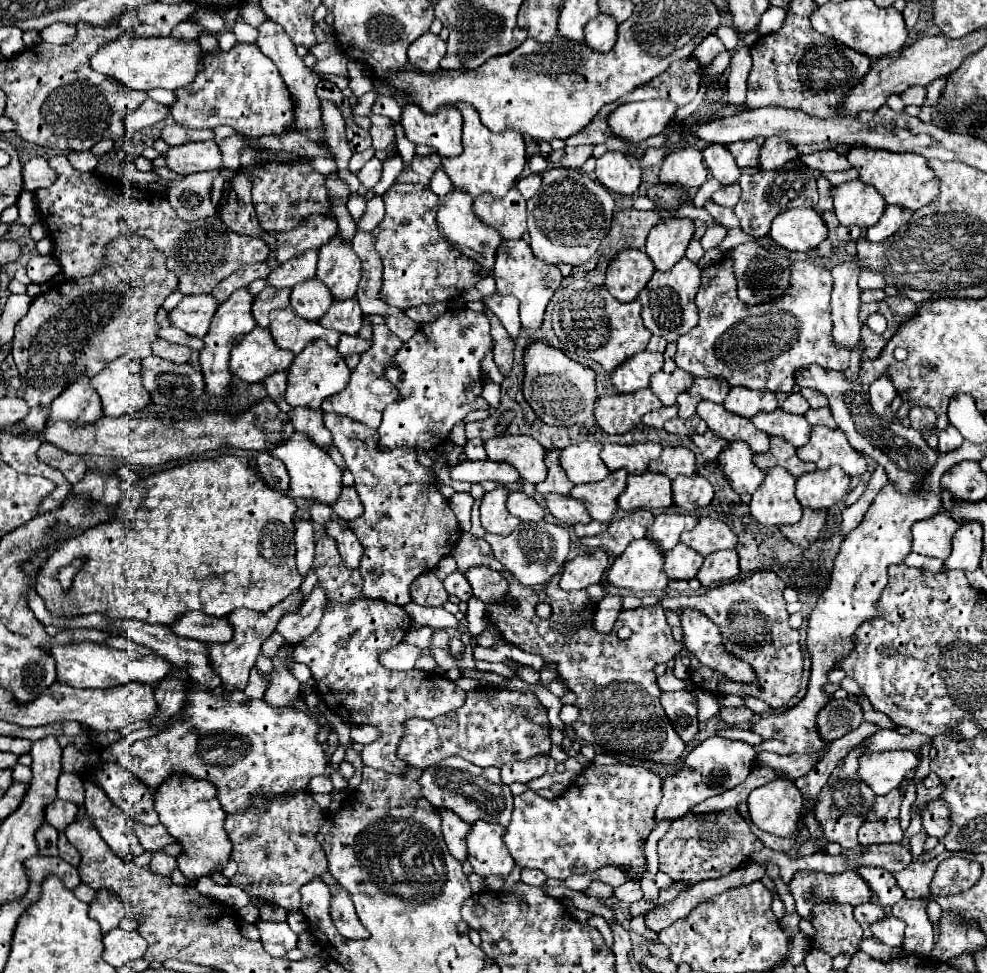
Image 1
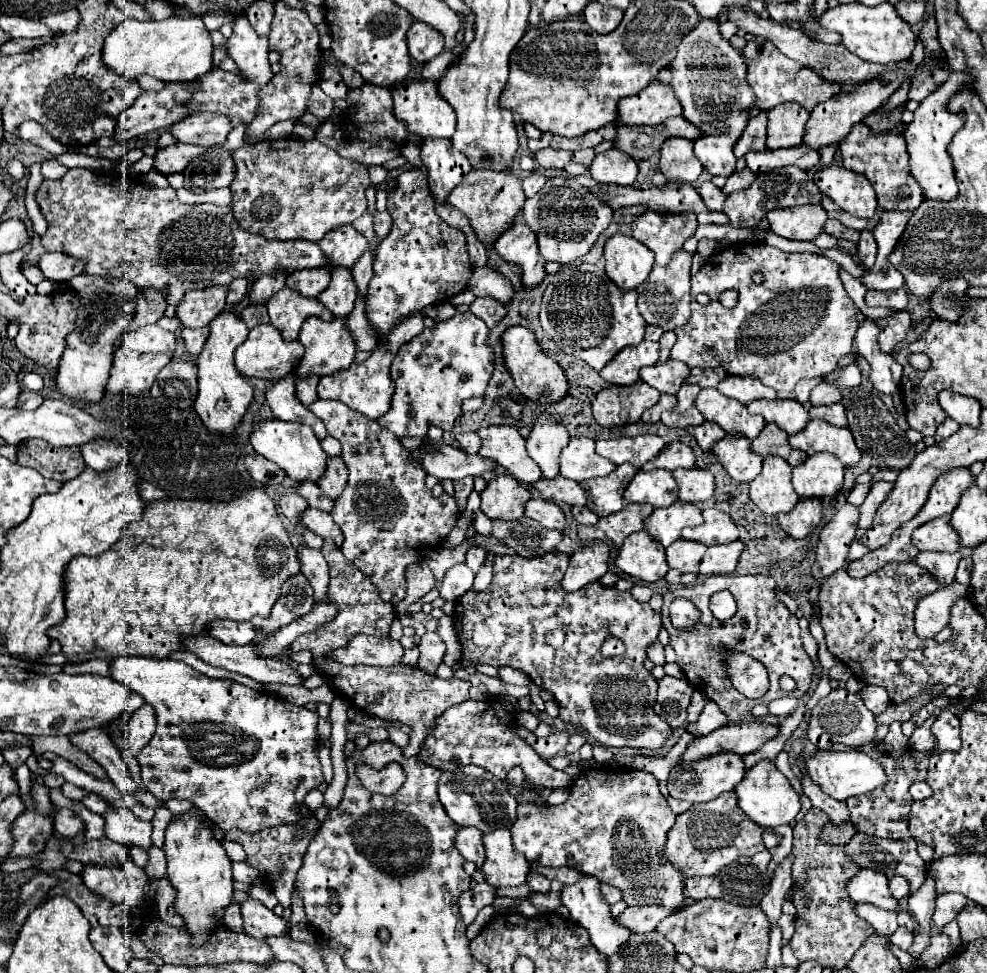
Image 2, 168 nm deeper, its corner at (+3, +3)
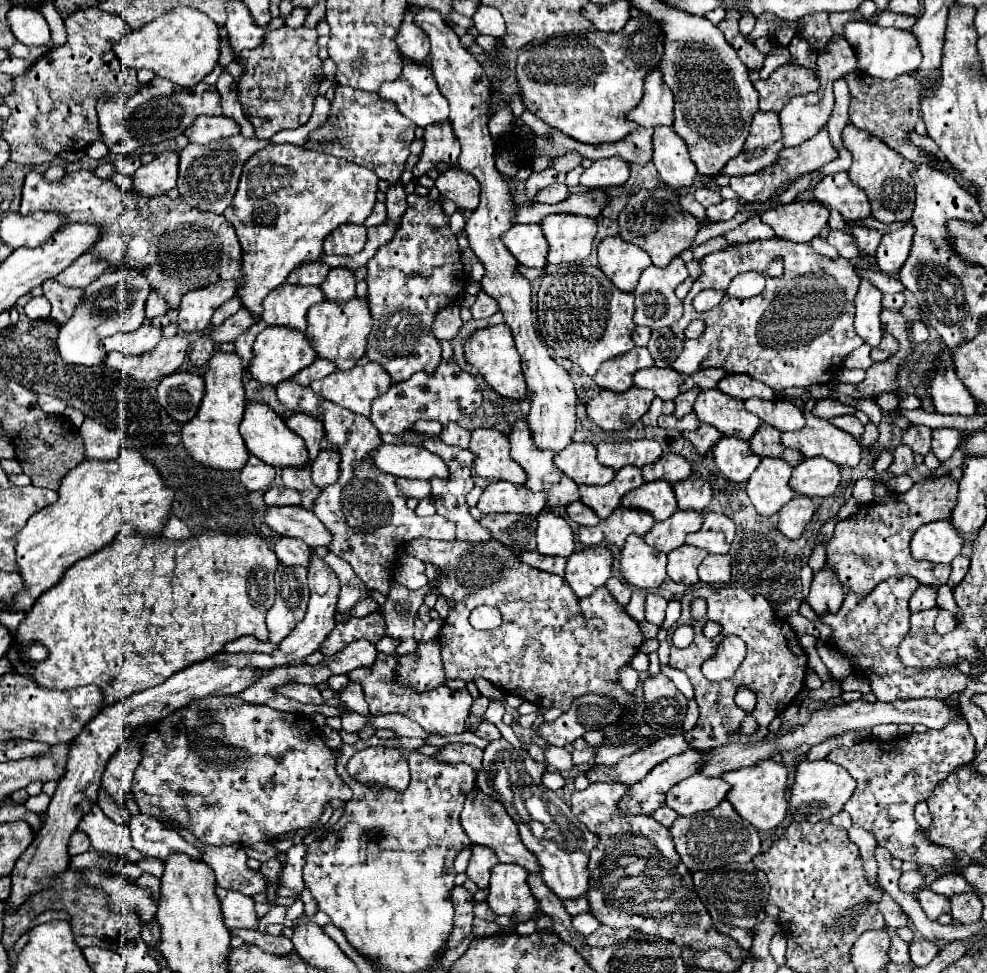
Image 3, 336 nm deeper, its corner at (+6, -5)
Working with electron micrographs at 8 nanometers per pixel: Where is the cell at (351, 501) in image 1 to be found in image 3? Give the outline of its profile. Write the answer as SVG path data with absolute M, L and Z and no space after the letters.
M323 448L319 456L311 462L311 472L315 486L323 488L327 484L333 484L339 478L339 452Z

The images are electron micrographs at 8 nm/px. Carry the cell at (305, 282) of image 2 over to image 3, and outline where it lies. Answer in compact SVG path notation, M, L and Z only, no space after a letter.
M311 260L307 264L299 264L299 268L295 268L295 272L291 272L287 282L289 284L301 284L301 286L319 286L327 278L329 270L331 268L325 262Z

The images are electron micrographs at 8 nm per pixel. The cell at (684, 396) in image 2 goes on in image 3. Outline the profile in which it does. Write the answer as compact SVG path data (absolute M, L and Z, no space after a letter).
M691 388L691 390L687 390L675 398L675 416L677 418L681 418L693 410L693 402L695 402L699 392L701 392L701 388Z

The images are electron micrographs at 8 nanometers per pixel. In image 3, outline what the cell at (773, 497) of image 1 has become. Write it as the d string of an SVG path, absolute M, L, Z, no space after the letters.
M763 458L759 468L747 480L747 494L763 516L777 514L793 496L795 492L789 488L791 466L781 458Z

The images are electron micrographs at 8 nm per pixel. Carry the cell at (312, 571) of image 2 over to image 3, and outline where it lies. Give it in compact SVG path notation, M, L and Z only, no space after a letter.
M281 536L281 538L277 538L277 542L275 542L275 546L273 546L273 552L277 554L277 558L279 558L283 564L309 566L311 550L309 550L309 546L307 546L303 540Z

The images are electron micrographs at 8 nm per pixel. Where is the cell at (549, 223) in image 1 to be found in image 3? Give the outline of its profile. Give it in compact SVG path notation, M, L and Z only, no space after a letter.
M551 214L541 222L541 228L549 242L549 264L567 264L585 260L591 252L597 224L589 216L575 214Z

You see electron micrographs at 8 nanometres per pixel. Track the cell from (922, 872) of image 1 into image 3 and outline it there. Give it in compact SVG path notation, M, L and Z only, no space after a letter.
M943 876L931 884L931 890L943 896L953 896L953 892L971 892L961 876Z

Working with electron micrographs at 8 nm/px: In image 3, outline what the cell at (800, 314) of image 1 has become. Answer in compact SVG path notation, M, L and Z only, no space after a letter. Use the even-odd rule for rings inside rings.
M779 236L769 240L753 240L733 244L721 252L707 254L701 264L701 276L683 300L683 316L675 322L673 332L685 334L691 320L703 320L705 330L695 340L683 340L685 348L673 362L681 374L693 374L701 368L723 368L729 374L749 374L775 392L783 388L809 388L813 384L829 384L843 368L843 360L863 344L853 328L855 294L859 276L853 262L845 258L827 258L813 250L811 244L795 244ZM783 260L783 276L771 278L765 270L769 262ZM741 272L759 272L767 278L767 286L759 296L735 298L723 296L721 304L709 312L697 312L691 300L705 288L727 290L729 282Z

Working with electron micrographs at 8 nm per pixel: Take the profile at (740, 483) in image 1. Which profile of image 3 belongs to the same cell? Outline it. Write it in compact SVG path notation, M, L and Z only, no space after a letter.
M721 436L713 446L713 456L717 468L733 482L747 482L761 462L761 458L751 452L749 442L735 436Z

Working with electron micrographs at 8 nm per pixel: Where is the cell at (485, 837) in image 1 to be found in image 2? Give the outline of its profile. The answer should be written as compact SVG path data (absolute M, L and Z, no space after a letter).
M500 828L496 832L488 832L482 836L486 860L482 864L482 874L486 882L500 888L500 886L520 886L526 882L526 874L530 872L530 864L522 860L514 852L510 830Z

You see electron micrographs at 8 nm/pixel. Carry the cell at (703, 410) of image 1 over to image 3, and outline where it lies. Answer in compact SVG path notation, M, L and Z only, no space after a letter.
M719 388L701 390L693 406L697 418L715 426L725 436L737 436L749 440L759 428L759 416L747 412L743 400L719 392Z

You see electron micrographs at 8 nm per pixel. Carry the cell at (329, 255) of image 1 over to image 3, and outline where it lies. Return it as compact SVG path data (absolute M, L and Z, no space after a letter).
M343 224L325 240L325 254L351 256L361 252L367 242L367 228L363 224Z

